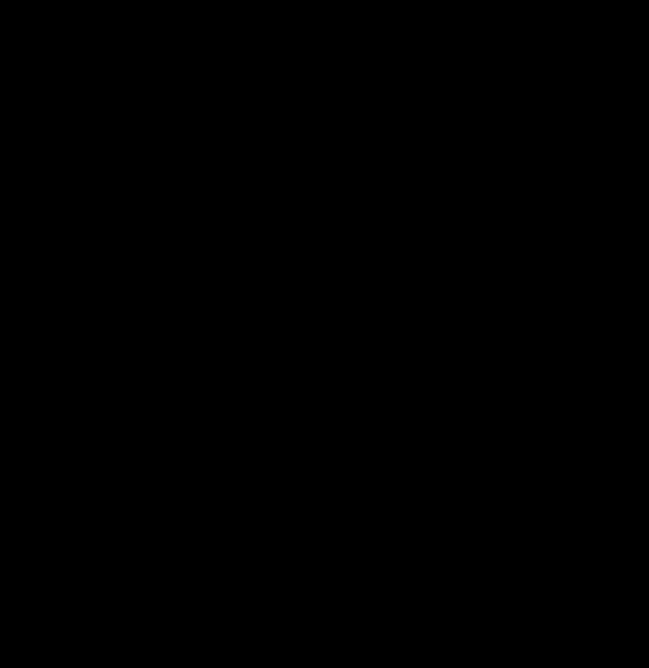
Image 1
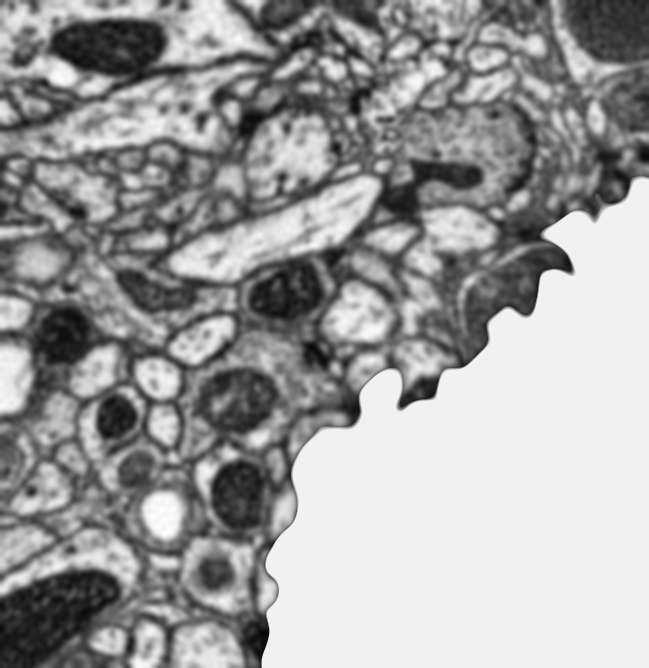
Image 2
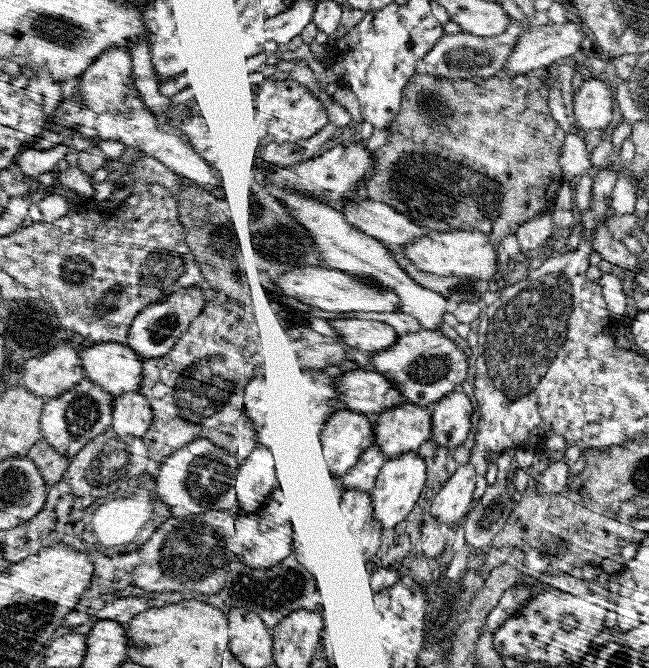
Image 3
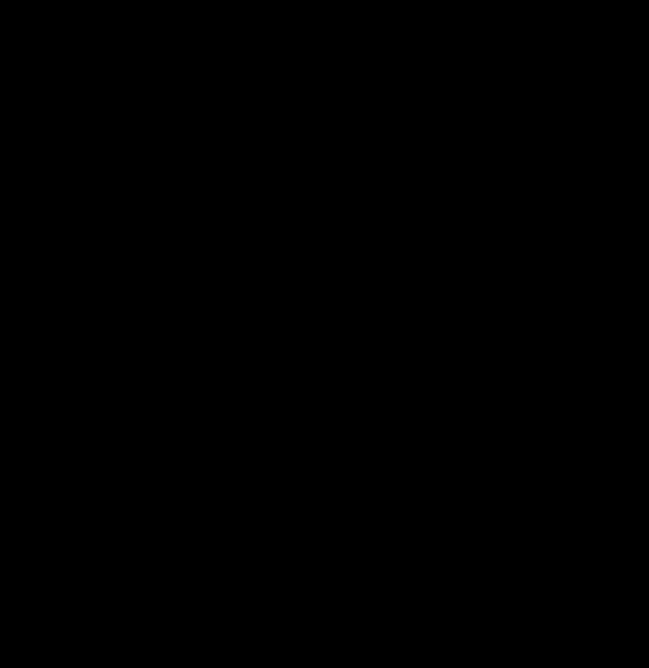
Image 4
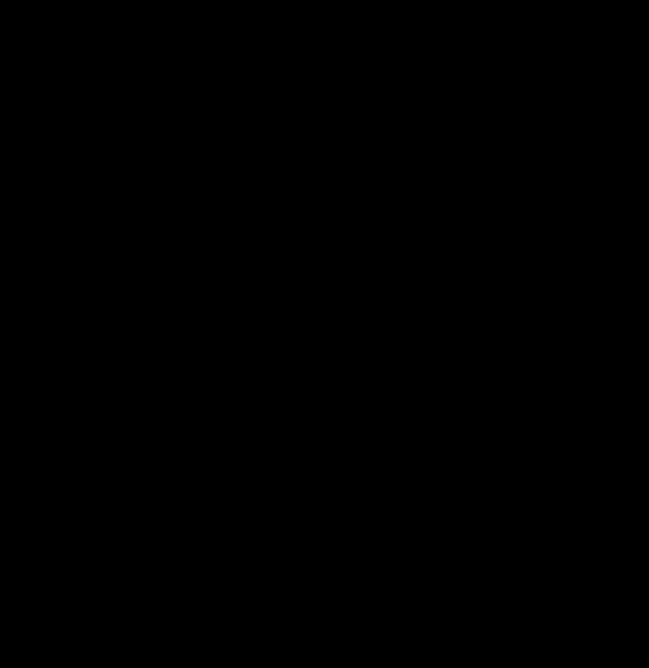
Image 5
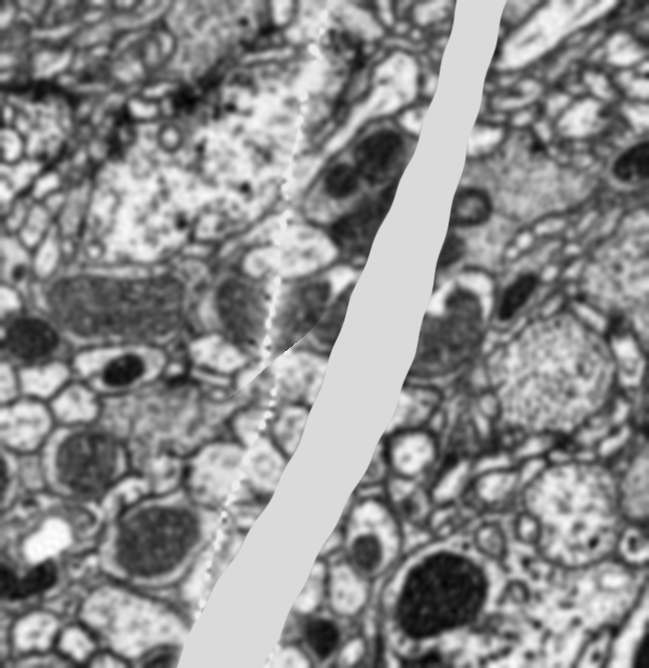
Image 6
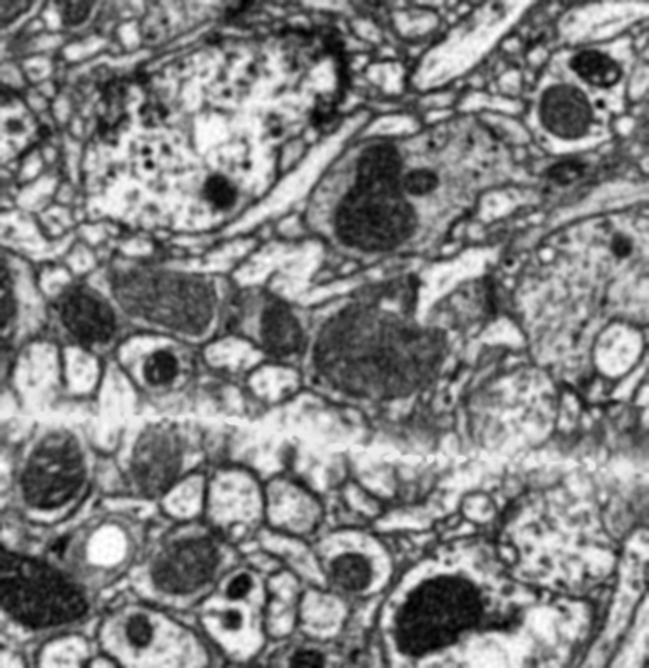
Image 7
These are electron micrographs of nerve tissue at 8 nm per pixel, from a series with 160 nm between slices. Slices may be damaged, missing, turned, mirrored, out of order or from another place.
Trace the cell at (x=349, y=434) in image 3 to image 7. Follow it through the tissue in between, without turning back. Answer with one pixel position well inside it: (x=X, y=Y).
(x=293, y=509)

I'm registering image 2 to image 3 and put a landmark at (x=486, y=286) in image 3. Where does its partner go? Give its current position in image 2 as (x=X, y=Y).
(x=448, y=256)

